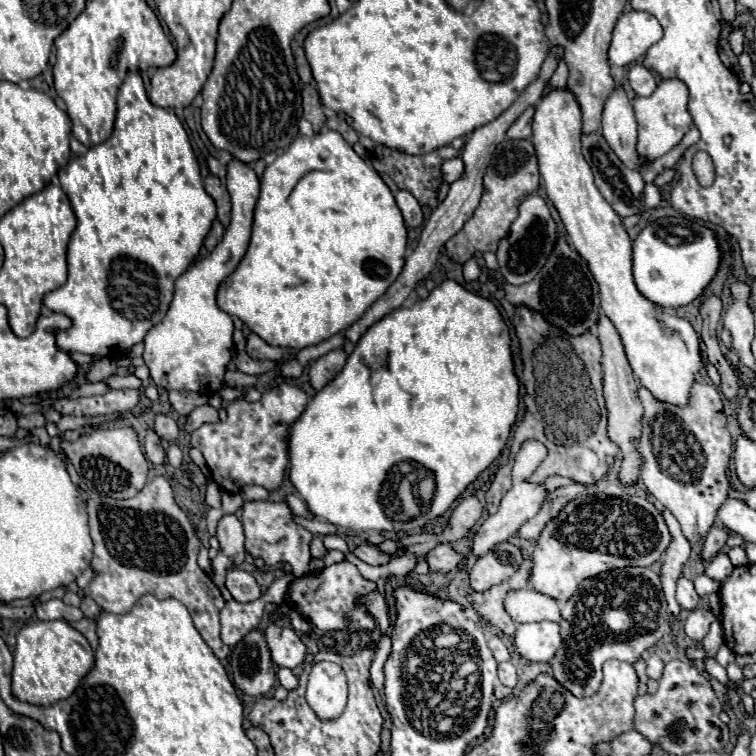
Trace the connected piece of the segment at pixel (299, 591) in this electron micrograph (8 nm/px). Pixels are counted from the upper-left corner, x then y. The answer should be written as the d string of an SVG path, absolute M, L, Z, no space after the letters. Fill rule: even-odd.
M342 561L342 563L336 563L332 567L324 567L318 575L306 575L306 577L300 577L296 579L290 589L288 589L288 603L296 609L300 609L300 613L312 623L316 625L318 629L322 631L334 631L334 629L362 629L362 631L372 631L376 621L374 617L366 611L364 605L358 605L358 597L376 589L376 585L368 579L364 579L360 575L360 571L348 563L348 561ZM346 615L350 615L350 623L346 621Z

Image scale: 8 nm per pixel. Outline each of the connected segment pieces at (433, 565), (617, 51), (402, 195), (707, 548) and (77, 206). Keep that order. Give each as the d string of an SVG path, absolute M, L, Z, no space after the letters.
M442 543L442 545L436 545L430 553L428 553L428 565L430 565L430 571L436 573L436 571L452 571L456 567L456 563L460 561L460 555L454 553L454 549L448 545L448 543Z
M646 11L622 13L612 35L608 59L612 67L626 67L640 61L648 47L662 39L662 25Z
M398 191L396 193L396 203L404 215L404 221L408 227L420 227L424 223L424 211L420 207L420 203L416 201L416 197L408 191Z
M712 527L708 531L708 535L706 535L702 557L704 559L712 559L726 545L726 539L728 539L728 531L724 527Z
M128 73L128 77L124 79L124 83L118 91L118 115L116 115L114 135L110 135L108 141L88 149L84 157L74 157L72 163L68 163L66 167L62 167L58 171L58 177L60 177L60 185L62 185L64 193L68 195L68 199L72 203L78 225L76 225L76 229L70 237L70 243L68 243L68 281L62 287L58 287L56 291L50 291L50 293L44 295L44 305L50 311L64 313L72 319L72 327L66 329L66 331L60 331L56 335L56 345L62 351L68 351L68 353L72 353L72 351L88 353L88 355L98 355L100 353L104 357L116 355L116 353L126 353L132 345L142 343L144 335L156 323L160 323L164 319L164 315L168 311L168 305L172 301L172 295L174 295L174 283L190 267L190 263L196 259L196 255L200 253L202 243L204 243L204 239L206 239L206 235L212 227L212 221L216 219L216 205L214 205L212 197L204 191L198 161L194 157L192 145L188 141L188 135L186 135L180 119L170 109L162 109L162 107L156 107L156 105L150 103L150 99L146 95L146 89L144 89L144 83L142 83L142 77L138 73Z

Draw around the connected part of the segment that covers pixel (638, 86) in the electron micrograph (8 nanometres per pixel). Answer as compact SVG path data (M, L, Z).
M636 63L636 65L630 67L628 79L630 79L630 87L640 97L648 97L656 89L656 77L654 77L654 73L648 71L642 63Z

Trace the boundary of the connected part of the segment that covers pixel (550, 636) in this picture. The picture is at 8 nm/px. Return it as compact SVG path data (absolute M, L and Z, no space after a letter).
M552 621L518 625L514 645L516 651L530 661L550 661L560 649L560 625Z

